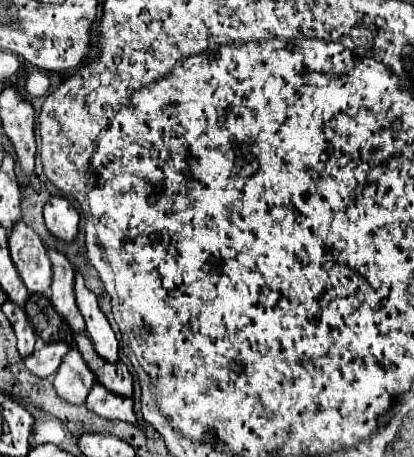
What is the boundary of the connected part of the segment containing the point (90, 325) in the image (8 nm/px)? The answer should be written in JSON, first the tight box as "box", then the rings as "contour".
{"box":[76,273,118,363],"contour":[[[76,273],[76,303],[78,309],[86,321],[86,333],[94,343],[94,349],[102,359],[108,363],[118,363],[118,341],[116,335],[106,319],[106,315],[100,311],[96,295],[84,285],[84,279],[80,273]]]}

